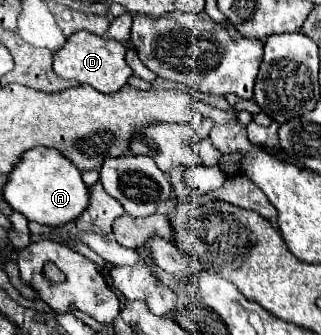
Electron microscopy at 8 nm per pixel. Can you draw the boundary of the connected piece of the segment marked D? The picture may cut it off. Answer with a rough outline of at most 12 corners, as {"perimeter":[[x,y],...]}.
{"perimeter":[[86,30],[54,54],[60,78],[118,92],[126,46]]}

